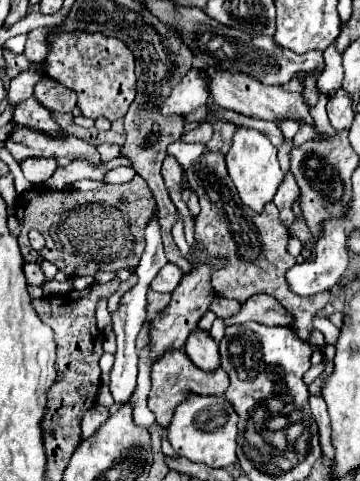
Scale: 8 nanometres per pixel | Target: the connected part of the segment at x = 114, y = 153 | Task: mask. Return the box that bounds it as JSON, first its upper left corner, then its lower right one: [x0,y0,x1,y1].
[98,144,120,162]

